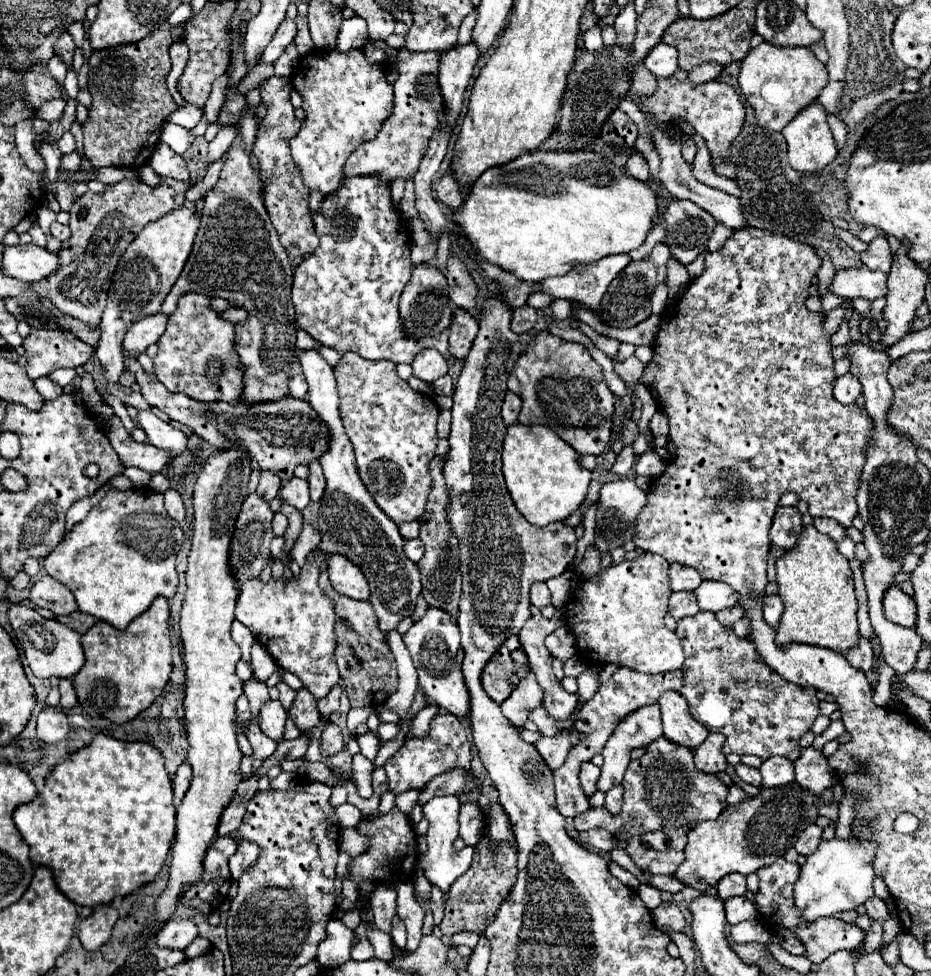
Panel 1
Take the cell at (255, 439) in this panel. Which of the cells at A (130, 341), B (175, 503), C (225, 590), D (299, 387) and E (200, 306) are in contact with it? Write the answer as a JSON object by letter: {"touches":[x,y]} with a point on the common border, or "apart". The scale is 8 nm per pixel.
{"A":{"touches":[128,357]},"B":"apart","C":{"touches":[243,451]},"D":{"touches":[296,397]},"E":{"touches":[192,397]}}

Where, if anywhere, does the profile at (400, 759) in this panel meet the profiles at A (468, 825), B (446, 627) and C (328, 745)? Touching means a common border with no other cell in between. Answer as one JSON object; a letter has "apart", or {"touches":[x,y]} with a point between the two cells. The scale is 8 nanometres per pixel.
{"A":"apart","B":{"touches":[452,714]},"C":"apart"}

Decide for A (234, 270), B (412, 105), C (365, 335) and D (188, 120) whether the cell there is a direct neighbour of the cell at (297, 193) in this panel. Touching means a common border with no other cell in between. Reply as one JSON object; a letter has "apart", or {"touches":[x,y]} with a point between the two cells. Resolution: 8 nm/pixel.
{"A":{"touches":[262,197]},"B":"apart","C":{"touches":[317,237]},"D":"apart"}

